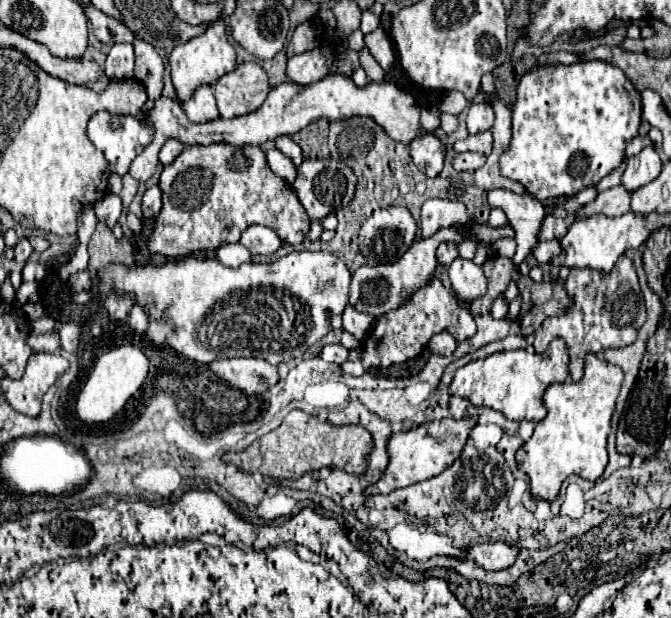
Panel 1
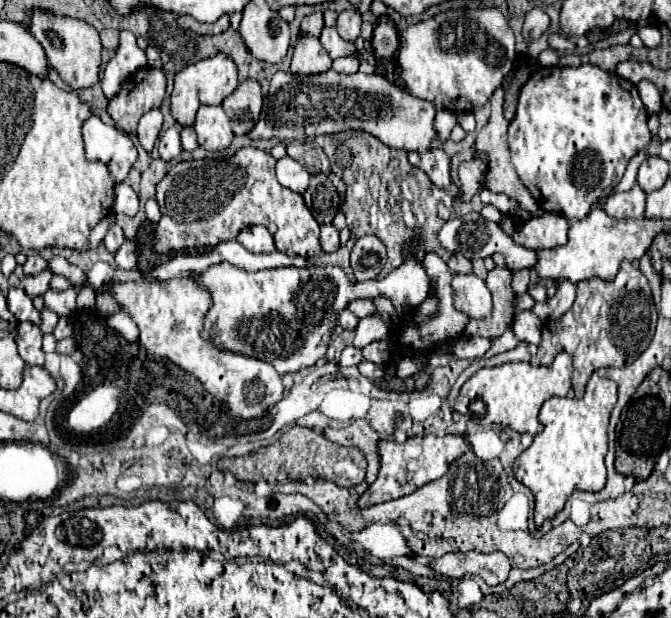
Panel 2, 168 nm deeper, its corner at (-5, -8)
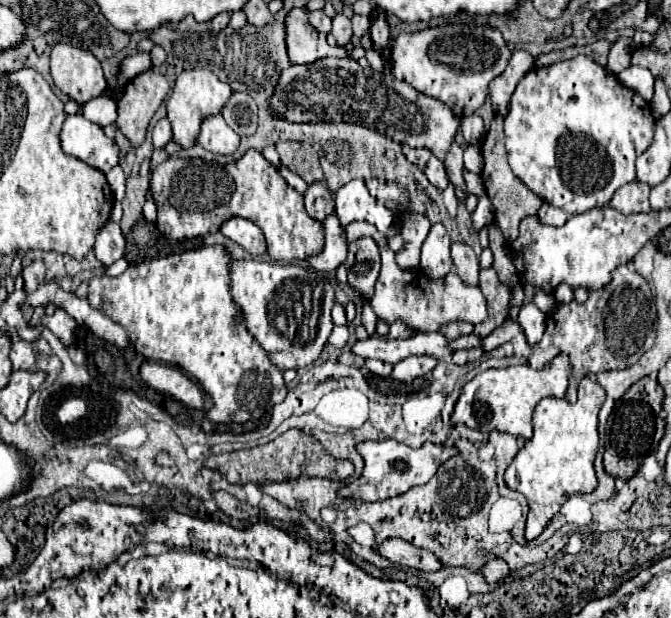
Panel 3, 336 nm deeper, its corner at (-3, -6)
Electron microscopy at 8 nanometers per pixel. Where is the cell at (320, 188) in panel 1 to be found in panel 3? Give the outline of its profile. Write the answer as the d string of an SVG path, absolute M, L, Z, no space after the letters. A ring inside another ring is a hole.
M313 182L305 192L305 208L311 218L323 222L325 216L335 212L335 196L325 184Z

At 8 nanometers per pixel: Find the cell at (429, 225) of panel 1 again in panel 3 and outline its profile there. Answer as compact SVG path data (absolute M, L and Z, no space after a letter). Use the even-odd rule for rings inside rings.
M235 260L231 266L231 292L243 312L247 330L259 340L275 366L297 370L319 358L333 330L331 308L335 304L333 286L321 272L275 266L263 260Z

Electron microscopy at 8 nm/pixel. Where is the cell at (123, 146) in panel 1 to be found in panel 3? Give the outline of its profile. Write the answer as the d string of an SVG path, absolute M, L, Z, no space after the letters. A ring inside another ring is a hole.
M81 112L65 118L61 128L61 150L101 172L109 172L119 164L115 140L105 136L101 126L89 122Z

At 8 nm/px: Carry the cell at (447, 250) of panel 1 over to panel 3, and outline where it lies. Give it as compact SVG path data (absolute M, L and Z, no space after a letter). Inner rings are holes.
M453 242L451 256L453 256L457 276L467 286L477 286L479 284L479 260L477 260L473 248L463 242Z

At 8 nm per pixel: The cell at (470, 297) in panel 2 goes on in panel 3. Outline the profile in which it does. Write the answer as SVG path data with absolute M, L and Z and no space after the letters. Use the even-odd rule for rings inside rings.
M351 222L345 228L347 240L355 242L357 238L371 236L381 252L381 274L375 284L375 292L369 300L371 308L375 310L377 318L393 324L395 320L405 322L409 328L415 332L437 332L443 324L449 322L471 322L479 324L487 318L487 308L485 308L485 296L479 286L467 286L457 274L447 274L445 278L433 280L425 272L417 270L403 270L395 262L395 252L387 246L387 236L381 234L373 224L369 222Z

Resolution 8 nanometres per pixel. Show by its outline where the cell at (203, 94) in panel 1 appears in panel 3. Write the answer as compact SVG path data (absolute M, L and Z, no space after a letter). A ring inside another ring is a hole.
M211 116L205 118L201 124L201 134L199 134L199 144L215 154L233 154L239 146L239 134L233 132L233 128L229 128L223 120L223 116Z

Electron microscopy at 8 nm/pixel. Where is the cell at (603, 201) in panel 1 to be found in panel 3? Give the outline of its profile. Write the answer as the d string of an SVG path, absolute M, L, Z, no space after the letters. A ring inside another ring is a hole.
M629 182L621 186L615 196L611 198L609 206L623 212L623 214L633 214L633 212L651 212L649 208L649 186L641 182Z

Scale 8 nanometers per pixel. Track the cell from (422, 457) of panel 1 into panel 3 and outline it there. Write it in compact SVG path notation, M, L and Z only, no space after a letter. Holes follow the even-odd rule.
M393 438L389 440L375 440L375 442L361 442L357 444L357 452L363 456L365 466L361 478L353 480L351 484L343 486L337 496L339 498L353 498L353 500L365 500L365 502L377 502L377 500L387 500L393 496L399 496L407 492L413 486L425 484L431 480L431 476L437 472L439 464L437 460L443 454L443 446L425 442L421 448L413 450Z

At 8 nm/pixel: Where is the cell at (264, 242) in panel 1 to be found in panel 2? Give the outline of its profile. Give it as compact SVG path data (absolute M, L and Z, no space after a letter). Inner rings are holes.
M263 226L245 228L243 232L239 232L237 242L241 242L253 254L271 254L277 250L271 232L267 232L267 228Z

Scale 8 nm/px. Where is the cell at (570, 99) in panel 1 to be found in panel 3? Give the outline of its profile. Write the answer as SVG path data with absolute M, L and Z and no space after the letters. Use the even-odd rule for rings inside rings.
M575 56L551 66L533 68L515 88L509 114L505 116L505 148L509 166L543 202L549 202L569 216L609 204L615 190L635 180L635 160L653 140L655 118L649 104L625 88L607 68L589 56Z

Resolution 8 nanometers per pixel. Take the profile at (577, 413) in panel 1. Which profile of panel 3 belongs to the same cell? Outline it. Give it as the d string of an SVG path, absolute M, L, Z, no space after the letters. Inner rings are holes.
M585 376L579 384L579 396L577 402L571 404L565 398L543 398L535 410L533 410L533 438L525 442L525 446L517 452L517 458L509 464L505 472L505 484L521 492L527 498L529 514L527 514L527 526L525 526L525 540L537 538L543 528L549 524L549 520L561 510L563 502L577 492L593 492L597 488L597 476L593 470L593 460L599 446L599 432L597 432L597 414L605 400L605 390L589 376Z

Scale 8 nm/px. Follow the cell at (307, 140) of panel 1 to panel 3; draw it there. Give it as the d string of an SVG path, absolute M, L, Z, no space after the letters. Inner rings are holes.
M277 142L275 148L281 156L281 162L289 166L293 174L299 174L307 184L323 182L319 154L313 146L303 142Z

